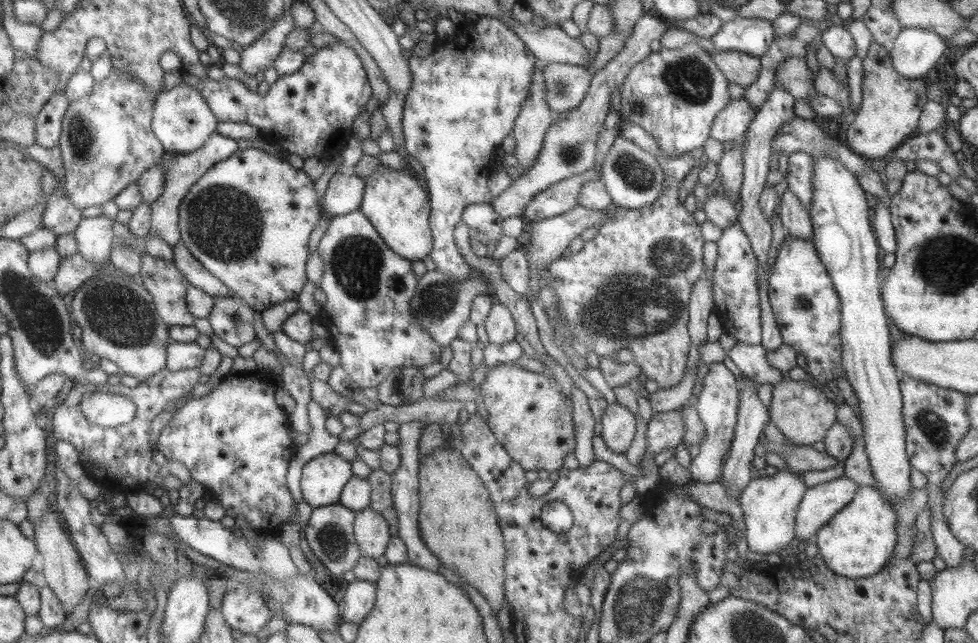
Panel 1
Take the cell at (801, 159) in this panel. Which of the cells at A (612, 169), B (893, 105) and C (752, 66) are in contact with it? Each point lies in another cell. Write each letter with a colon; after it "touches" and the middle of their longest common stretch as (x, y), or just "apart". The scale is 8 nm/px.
A: apart
B: apart
C: apart

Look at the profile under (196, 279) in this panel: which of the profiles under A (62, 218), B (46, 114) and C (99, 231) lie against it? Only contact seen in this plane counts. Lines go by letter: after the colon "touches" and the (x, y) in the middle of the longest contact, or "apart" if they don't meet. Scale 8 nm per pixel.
A: apart
B: apart
C: apart

